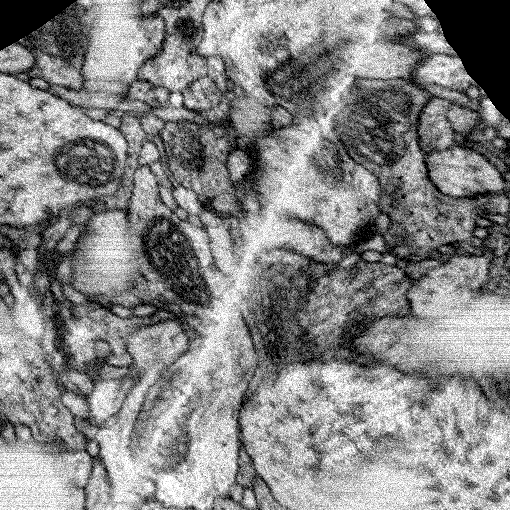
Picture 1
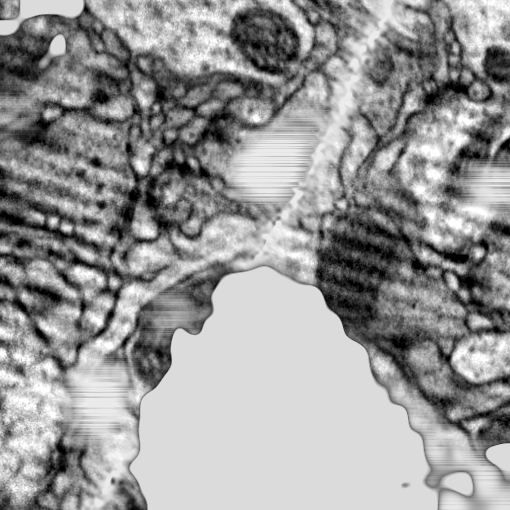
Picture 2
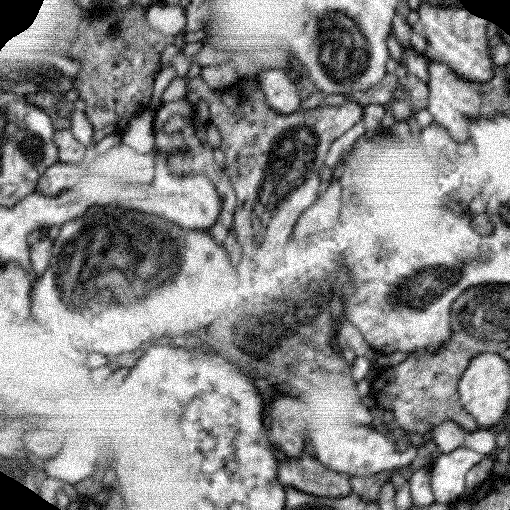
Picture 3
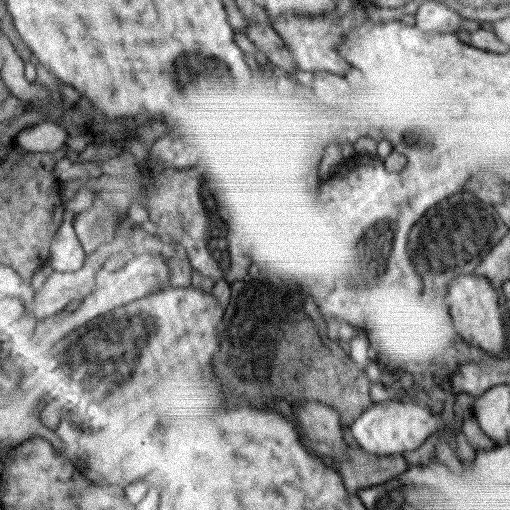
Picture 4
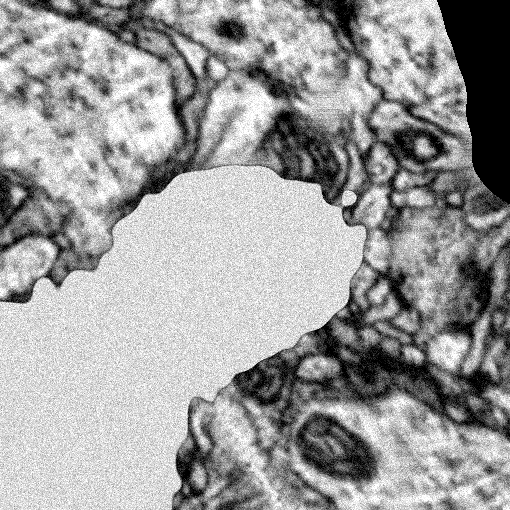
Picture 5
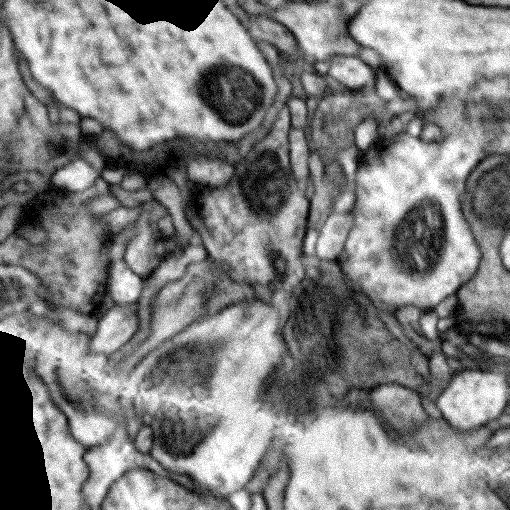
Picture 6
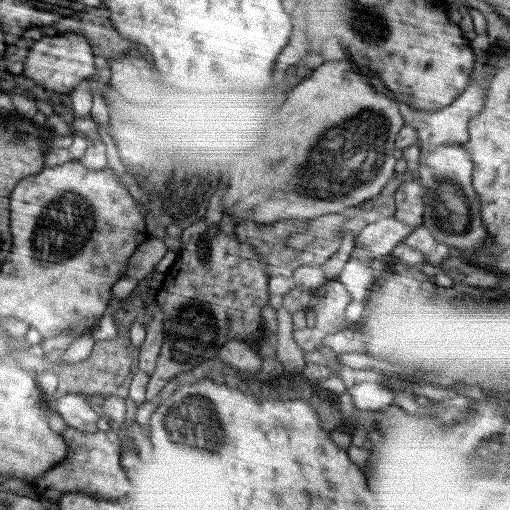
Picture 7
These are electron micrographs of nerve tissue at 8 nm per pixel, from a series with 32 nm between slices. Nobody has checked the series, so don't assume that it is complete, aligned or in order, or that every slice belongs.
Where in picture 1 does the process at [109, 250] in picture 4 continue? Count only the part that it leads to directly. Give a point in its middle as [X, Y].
[106, 400]

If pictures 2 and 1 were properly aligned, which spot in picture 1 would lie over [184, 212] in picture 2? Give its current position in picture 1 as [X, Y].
[102, 348]

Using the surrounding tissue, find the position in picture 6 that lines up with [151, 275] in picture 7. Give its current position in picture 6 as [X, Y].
[321, 224]

